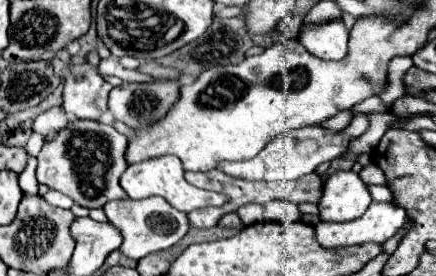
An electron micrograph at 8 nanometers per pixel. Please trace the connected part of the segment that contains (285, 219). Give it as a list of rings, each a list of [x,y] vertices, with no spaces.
[[[275,200],[275,202],[269,202],[265,206],[265,222],[281,222],[281,224],[295,224],[301,220],[301,212],[295,204],[291,202],[281,202],[281,200]]]

